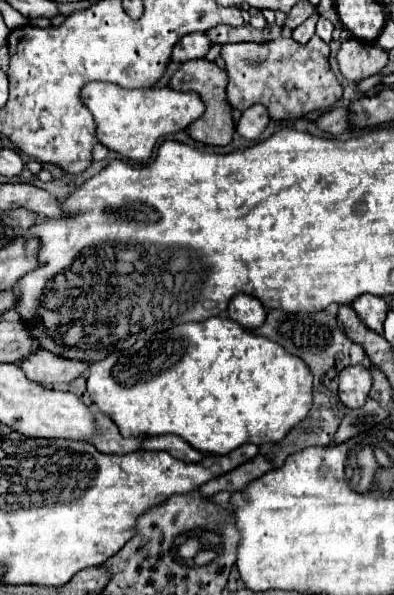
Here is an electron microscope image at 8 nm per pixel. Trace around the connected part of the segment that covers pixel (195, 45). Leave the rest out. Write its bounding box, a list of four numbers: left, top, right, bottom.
[172,33,212,63]

